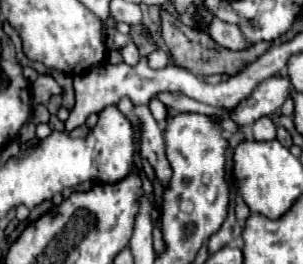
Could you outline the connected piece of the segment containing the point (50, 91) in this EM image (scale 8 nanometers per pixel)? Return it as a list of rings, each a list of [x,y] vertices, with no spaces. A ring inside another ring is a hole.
[[[39,75],[39,79],[31,85],[31,95],[33,95],[33,103],[47,103],[51,95],[61,95],[63,89],[59,87],[59,83],[53,77],[47,75]]]

